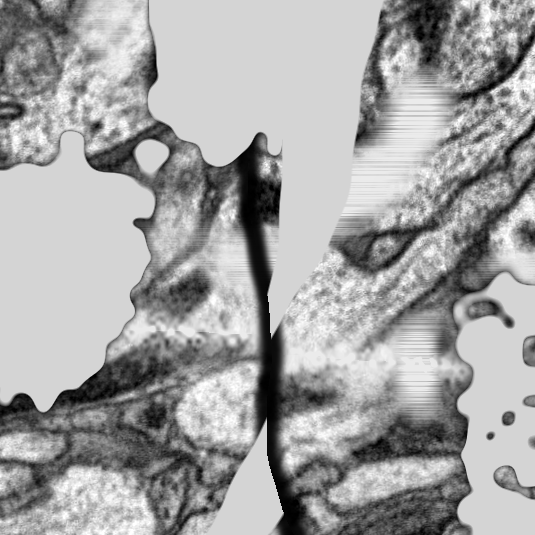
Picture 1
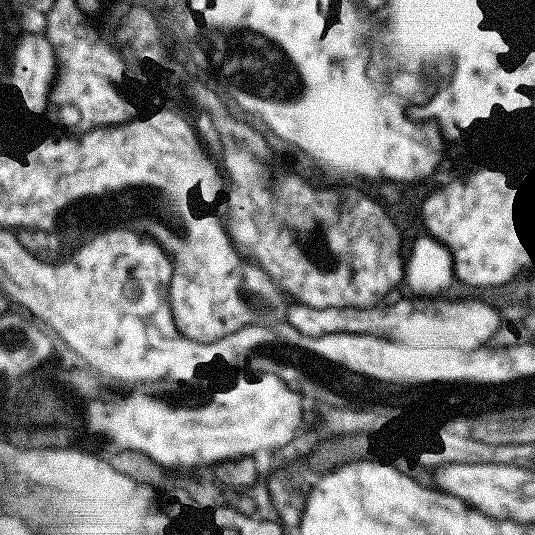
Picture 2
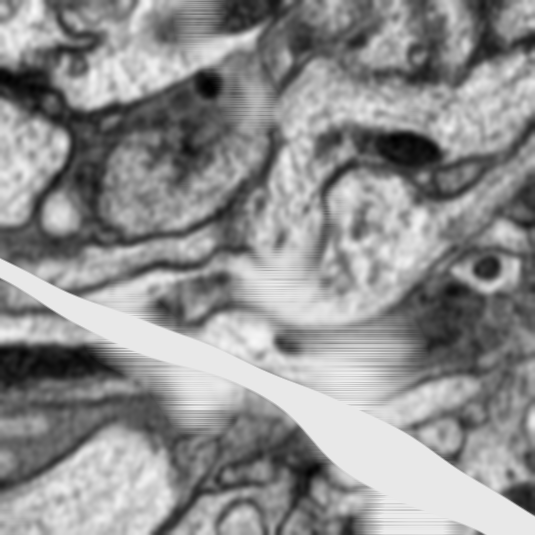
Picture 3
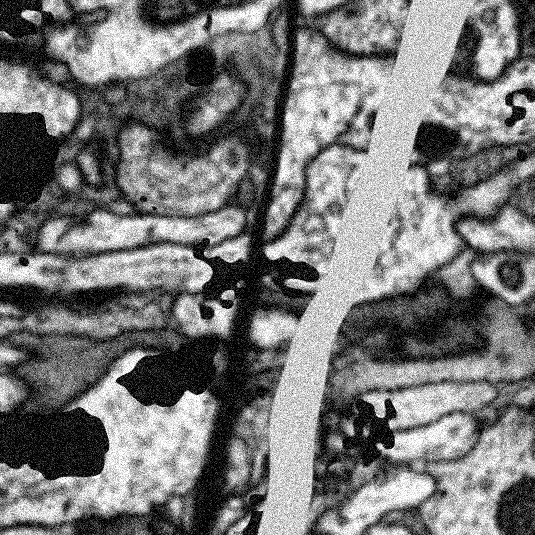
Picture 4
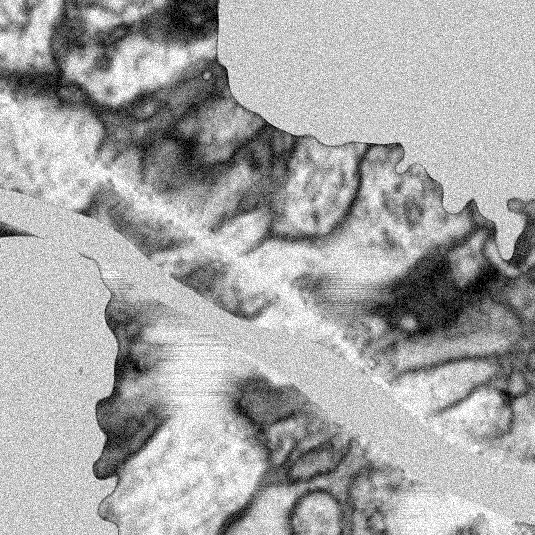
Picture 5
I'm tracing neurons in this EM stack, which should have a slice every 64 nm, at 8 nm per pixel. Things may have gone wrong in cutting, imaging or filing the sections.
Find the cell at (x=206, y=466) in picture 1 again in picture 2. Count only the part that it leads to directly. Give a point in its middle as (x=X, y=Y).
(x=242, y=473)

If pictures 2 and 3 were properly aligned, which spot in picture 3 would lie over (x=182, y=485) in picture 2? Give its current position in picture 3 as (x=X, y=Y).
(x=288, y=463)

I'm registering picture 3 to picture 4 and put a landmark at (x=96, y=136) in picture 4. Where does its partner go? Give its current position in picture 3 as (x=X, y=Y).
(x=90, y=167)

